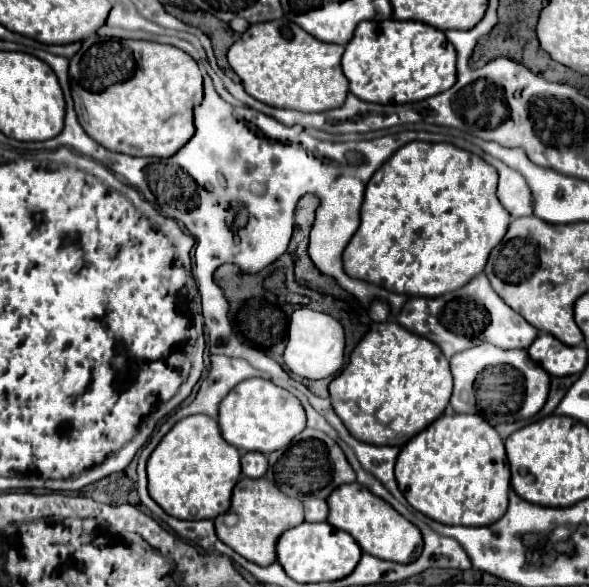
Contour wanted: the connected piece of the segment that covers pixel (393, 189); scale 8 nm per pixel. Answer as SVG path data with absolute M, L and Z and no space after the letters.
M405 144L373 174L367 184L361 206L361 226L343 252L347 276L407 296L437 298L459 290L485 270L489 252L501 242L511 222L511 214L501 206L495 190L497 170L477 154L453 144Z

